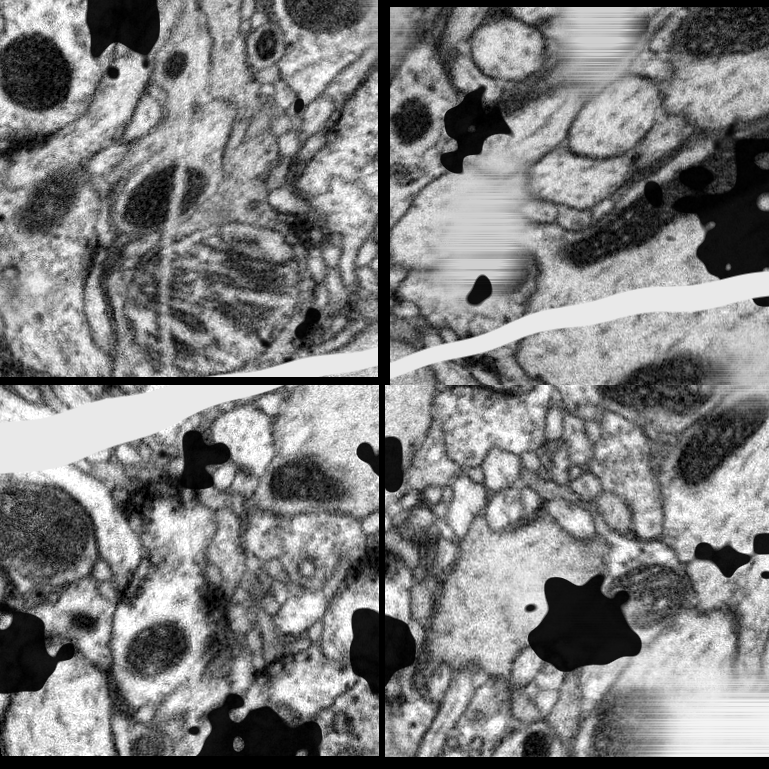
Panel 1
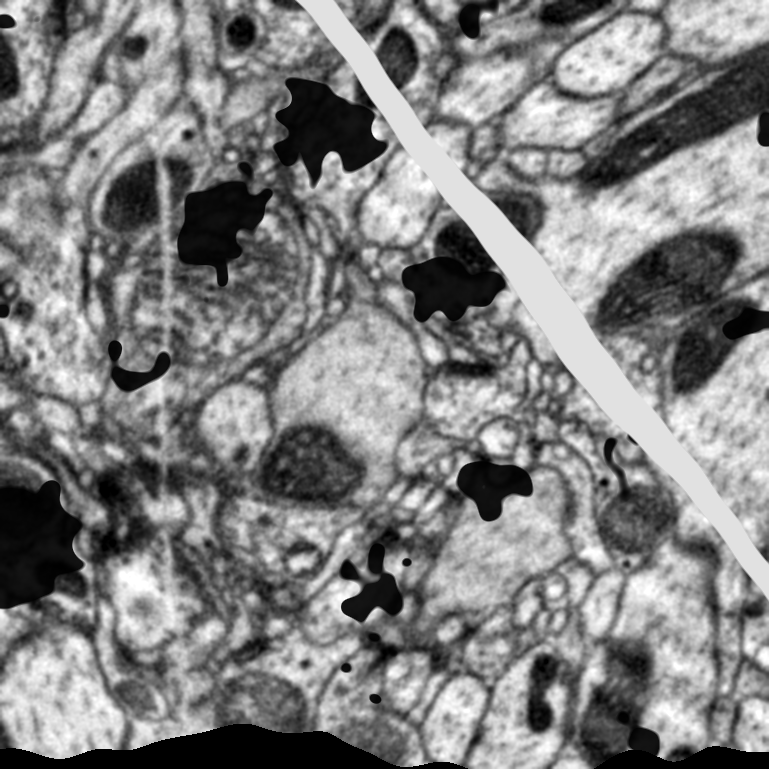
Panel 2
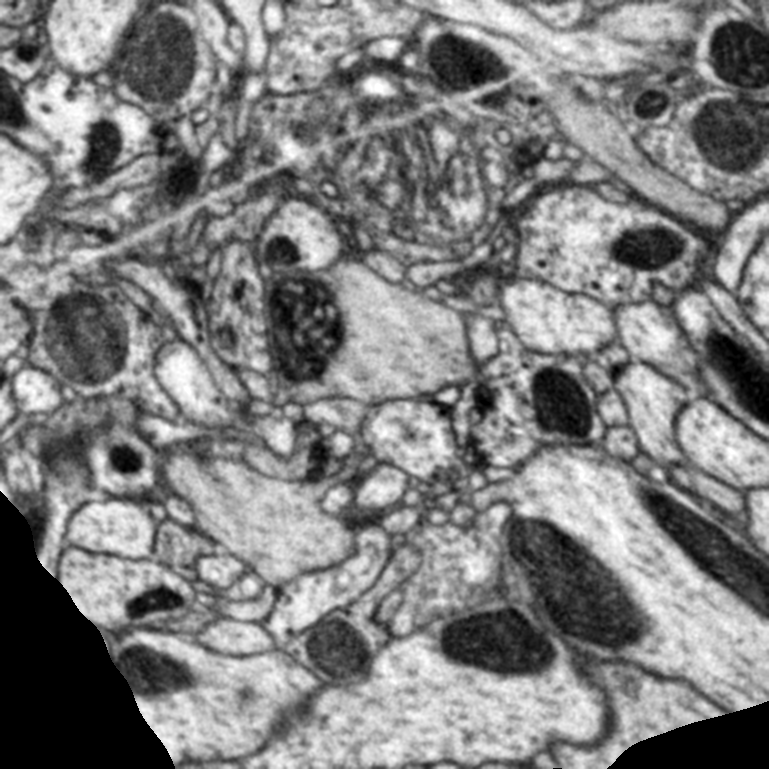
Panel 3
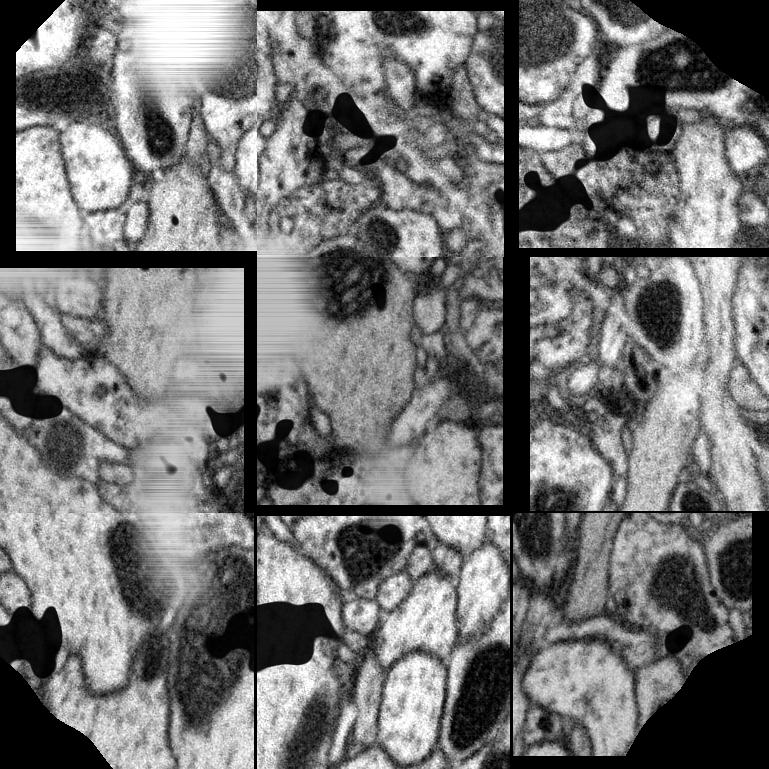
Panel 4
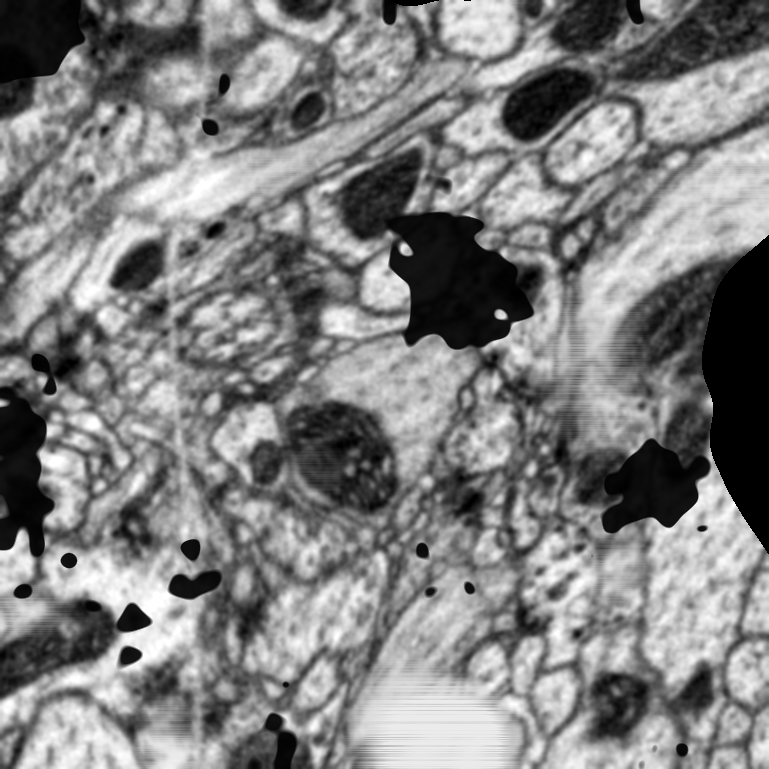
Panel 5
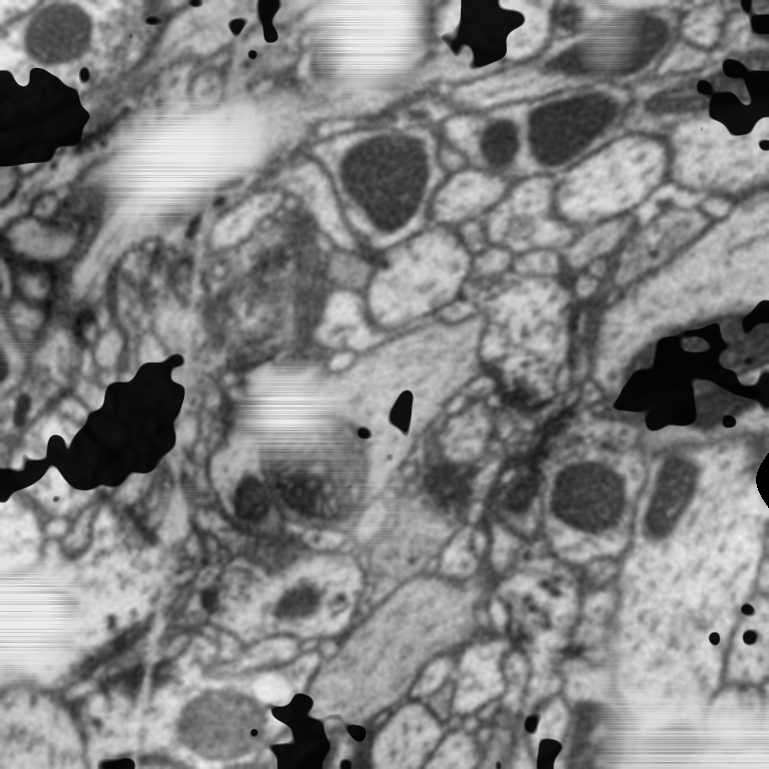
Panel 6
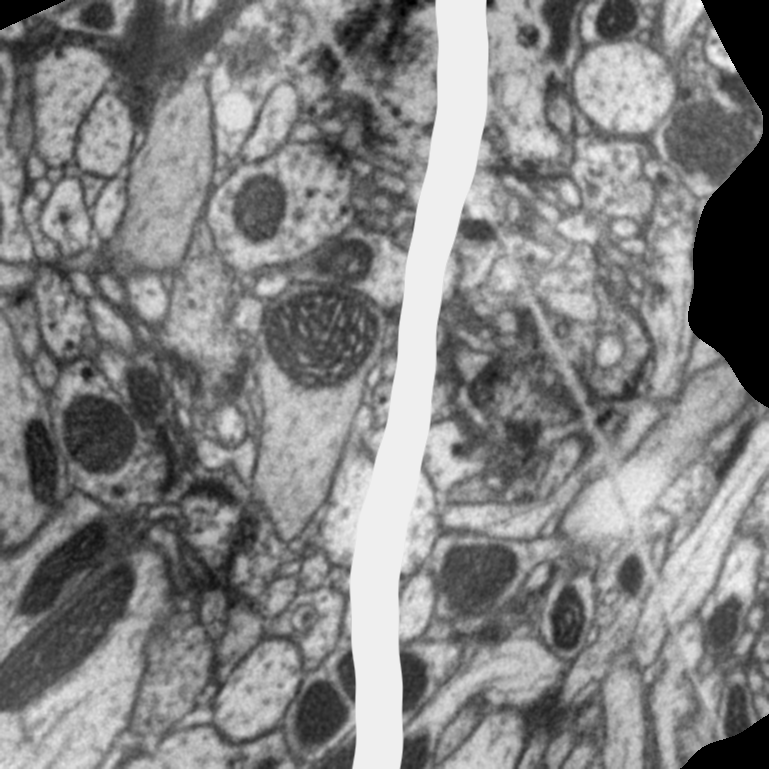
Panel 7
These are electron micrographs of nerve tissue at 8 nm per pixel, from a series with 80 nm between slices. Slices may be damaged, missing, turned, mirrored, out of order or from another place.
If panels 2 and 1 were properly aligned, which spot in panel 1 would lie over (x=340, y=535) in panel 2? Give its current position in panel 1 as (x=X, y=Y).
(x=342, y=545)

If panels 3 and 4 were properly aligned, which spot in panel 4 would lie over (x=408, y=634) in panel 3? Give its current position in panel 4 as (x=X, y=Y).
(x=105, y=508)

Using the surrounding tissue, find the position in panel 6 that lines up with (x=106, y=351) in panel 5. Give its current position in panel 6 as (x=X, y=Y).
(x=127, y=308)

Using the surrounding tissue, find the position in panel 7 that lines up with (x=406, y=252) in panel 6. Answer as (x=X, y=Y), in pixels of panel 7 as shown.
(x=425, y=538)

